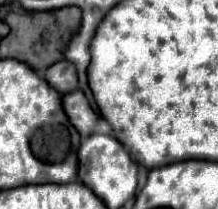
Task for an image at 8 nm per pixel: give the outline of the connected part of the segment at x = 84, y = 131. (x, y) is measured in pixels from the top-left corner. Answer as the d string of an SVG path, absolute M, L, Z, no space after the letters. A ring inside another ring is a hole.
M74 90L74 92L64 94L62 96L62 108L64 108L70 124L84 138L92 132L92 126L96 124L96 120L100 120L100 116L90 108L88 100L84 98L84 94L80 90Z

